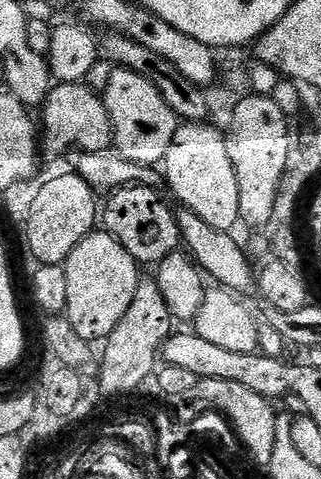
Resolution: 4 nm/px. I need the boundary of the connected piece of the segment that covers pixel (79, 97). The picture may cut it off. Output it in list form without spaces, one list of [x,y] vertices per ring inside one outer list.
[[[57,83],[43,104],[43,151],[49,155],[61,155],[72,147],[78,152],[108,151],[113,147],[113,126],[105,108],[105,100],[88,83]]]

